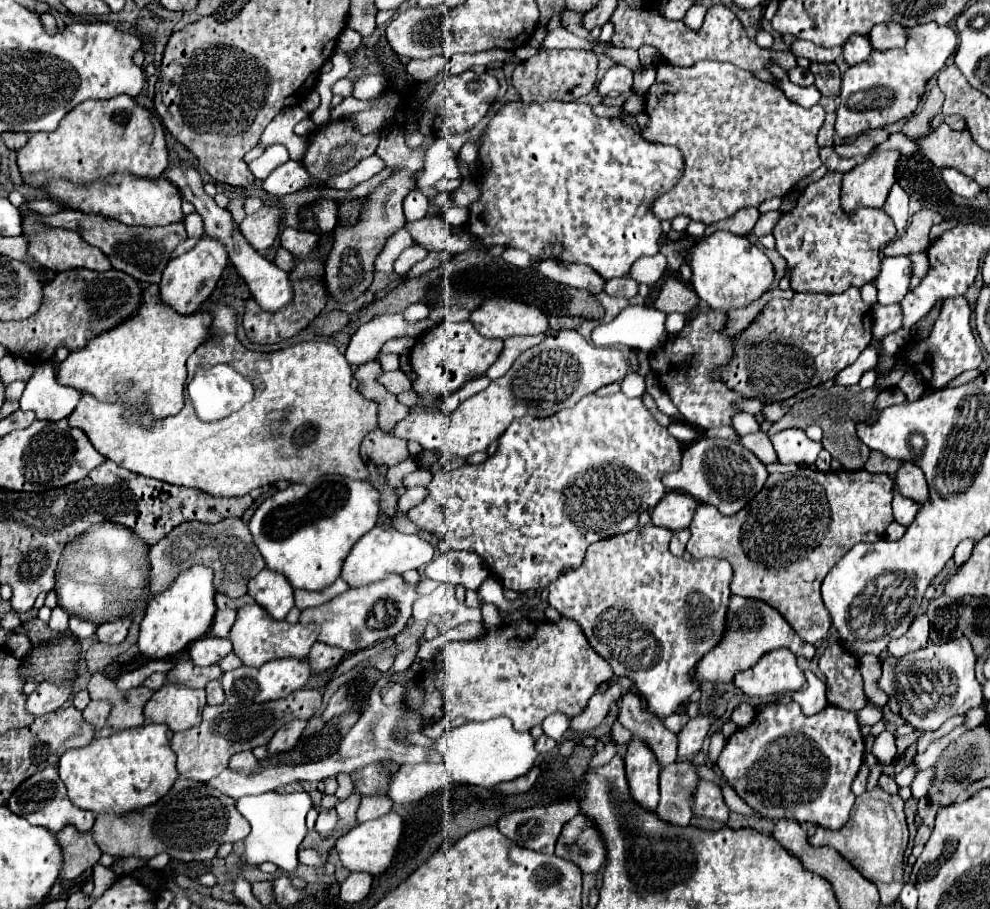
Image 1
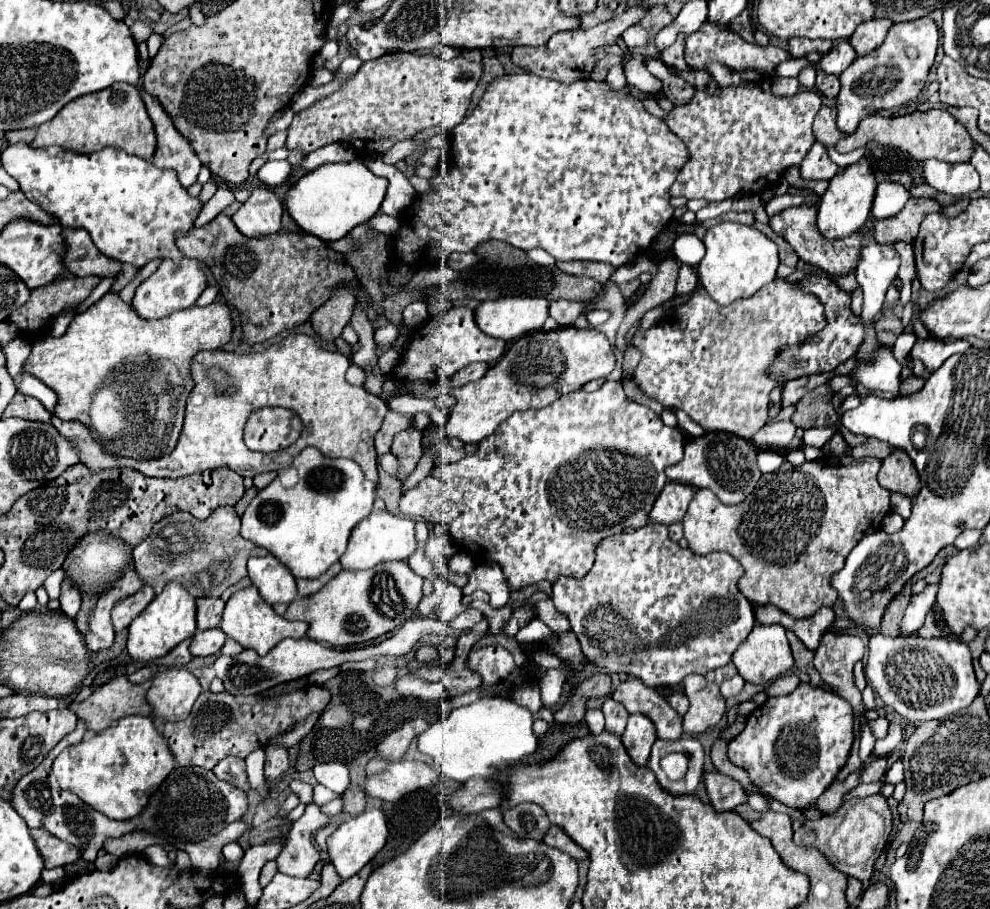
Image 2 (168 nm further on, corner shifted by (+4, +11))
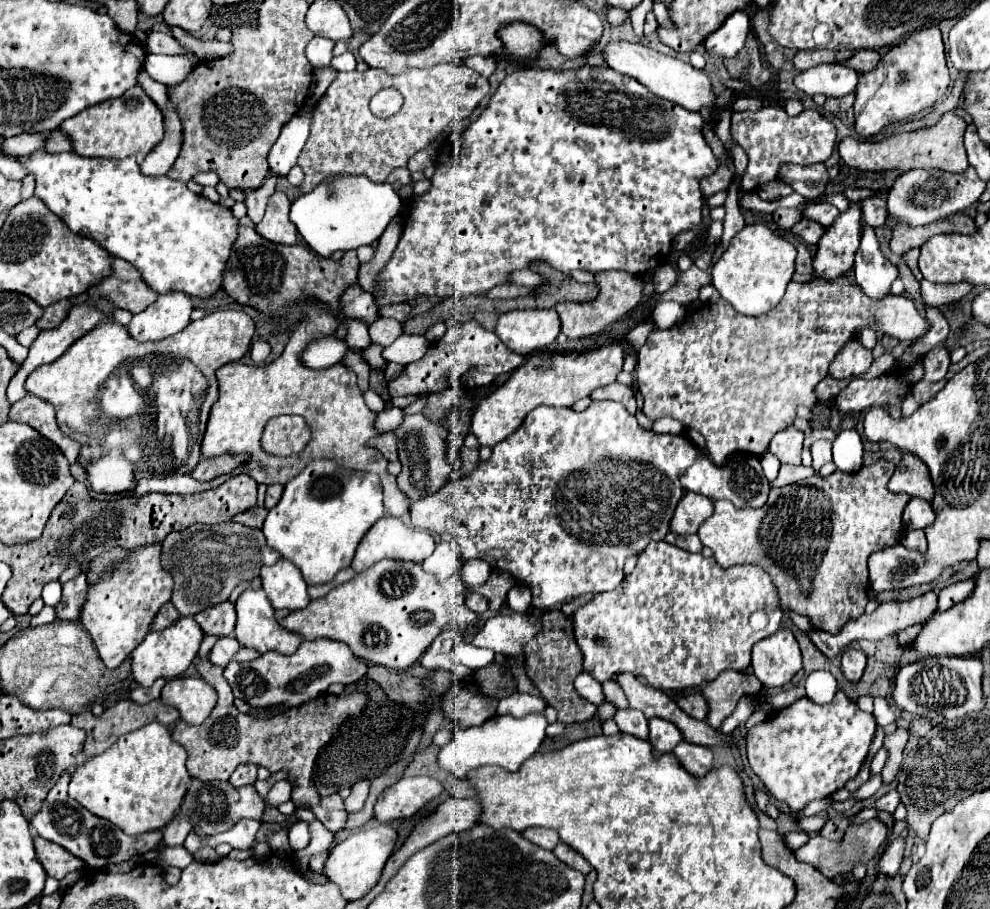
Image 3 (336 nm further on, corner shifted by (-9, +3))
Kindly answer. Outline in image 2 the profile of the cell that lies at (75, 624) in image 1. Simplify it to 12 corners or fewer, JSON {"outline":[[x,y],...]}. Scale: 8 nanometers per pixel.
{"outline":[[63,579],[61,611],[75,617],[81,607],[81,593],[71,579]]}

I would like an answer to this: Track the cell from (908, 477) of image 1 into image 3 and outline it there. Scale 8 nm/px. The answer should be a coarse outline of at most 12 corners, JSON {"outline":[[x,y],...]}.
{"outline":[[912,453],[888,483],[894,493],[932,501],[928,467]]}

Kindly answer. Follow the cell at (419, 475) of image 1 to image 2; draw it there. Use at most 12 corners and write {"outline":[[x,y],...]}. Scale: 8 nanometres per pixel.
{"outline":[[391,453],[379,455],[377,463],[385,473],[395,475],[399,469],[397,457]]}

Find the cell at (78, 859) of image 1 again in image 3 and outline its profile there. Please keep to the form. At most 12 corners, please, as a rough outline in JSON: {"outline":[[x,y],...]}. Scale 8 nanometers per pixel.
{"outline":[[34,837],[38,859],[54,879],[84,867],[84,861],[52,841]]}

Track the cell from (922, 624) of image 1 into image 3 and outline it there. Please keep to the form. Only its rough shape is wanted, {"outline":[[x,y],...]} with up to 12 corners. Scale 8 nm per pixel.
{"outline":[[972,579],[952,583],[938,593],[938,613],[964,601]]}

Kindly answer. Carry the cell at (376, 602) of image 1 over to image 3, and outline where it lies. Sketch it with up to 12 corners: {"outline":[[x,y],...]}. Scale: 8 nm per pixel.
{"outline":[[384,559],[280,625],[406,669],[446,625],[418,563]]}

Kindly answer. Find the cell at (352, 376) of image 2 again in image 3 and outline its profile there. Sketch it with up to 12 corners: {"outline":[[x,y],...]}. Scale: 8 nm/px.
{"outline":[[372,387],[364,391],[364,401],[376,413],[384,401]]}

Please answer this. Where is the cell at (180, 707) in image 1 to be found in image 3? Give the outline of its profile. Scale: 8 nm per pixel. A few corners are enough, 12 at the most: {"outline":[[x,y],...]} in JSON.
{"outline":[[200,677],[166,681],[160,699],[182,721],[200,725],[216,689]]}

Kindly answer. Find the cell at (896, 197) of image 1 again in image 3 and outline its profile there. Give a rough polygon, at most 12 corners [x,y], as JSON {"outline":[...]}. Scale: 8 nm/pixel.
{"outline":[[884,195],[860,201],[864,223],[884,227],[888,207]]}

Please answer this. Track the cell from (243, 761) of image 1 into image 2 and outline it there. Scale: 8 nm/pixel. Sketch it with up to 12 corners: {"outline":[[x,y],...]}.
{"outline":[[219,761],[213,773],[235,787],[249,791],[245,761]]}

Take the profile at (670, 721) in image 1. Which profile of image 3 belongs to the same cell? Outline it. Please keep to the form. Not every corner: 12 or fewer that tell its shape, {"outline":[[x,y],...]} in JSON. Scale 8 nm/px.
{"outline":[[686,693],[678,705],[694,719],[708,713],[702,695]]}

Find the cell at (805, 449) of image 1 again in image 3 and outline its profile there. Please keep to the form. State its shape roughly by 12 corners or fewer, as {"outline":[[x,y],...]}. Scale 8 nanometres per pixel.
{"outline":[[788,427],[774,435],[770,453],[800,465],[804,433]]}

